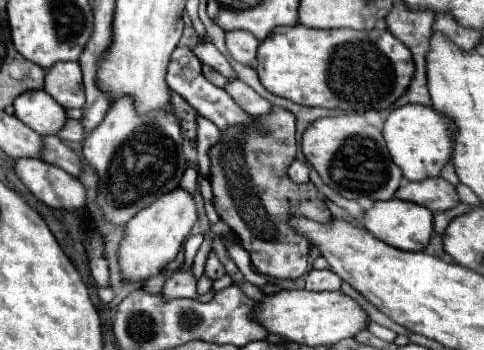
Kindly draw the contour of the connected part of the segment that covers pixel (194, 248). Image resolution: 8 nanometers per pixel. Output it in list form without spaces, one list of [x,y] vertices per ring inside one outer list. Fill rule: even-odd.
[[[202,235],[191,236],[185,241],[184,244],[185,262],[181,266],[181,268],[189,269],[193,265],[194,258],[203,241],[204,238]]]

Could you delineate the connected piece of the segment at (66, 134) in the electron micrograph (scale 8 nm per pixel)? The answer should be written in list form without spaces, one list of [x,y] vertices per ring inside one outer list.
[[[70,119],[66,123],[66,127],[60,131],[60,139],[68,139],[68,141],[84,141],[86,139],[86,129],[82,127],[80,121]]]

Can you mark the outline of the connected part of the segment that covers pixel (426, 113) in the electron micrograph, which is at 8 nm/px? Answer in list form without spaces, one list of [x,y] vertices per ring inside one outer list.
[[[404,105],[396,107],[384,123],[386,147],[392,155],[392,161],[402,169],[402,175],[408,181],[422,181],[428,177],[440,175],[446,161],[452,157],[452,129],[444,117],[440,117],[432,107],[426,105]]]

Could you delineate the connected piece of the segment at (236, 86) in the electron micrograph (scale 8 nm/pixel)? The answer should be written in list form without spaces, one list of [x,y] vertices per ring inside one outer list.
[[[230,81],[226,85],[226,91],[230,93],[230,97],[248,113],[252,115],[268,115],[272,111],[272,103],[266,101],[264,97],[260,97],[252,87],[244,85],[242,81]]]

